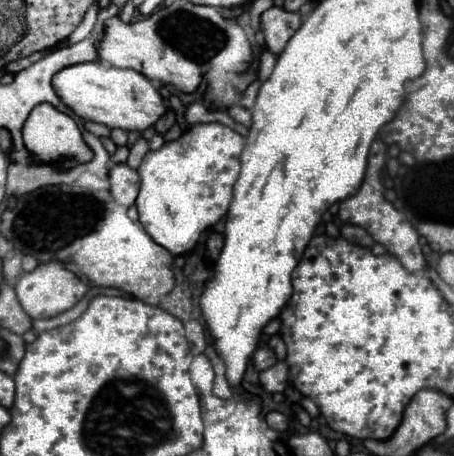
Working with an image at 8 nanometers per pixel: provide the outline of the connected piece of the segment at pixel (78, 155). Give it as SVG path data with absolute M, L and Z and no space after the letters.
M39 105L39 109L35 109L35 113L31 113L31 117L27 119L27 125L23 127L23 139L25 139L27 149L35 155L37 161L43 161L43 163L55 161L65 169L77 165L77 163L85 163L93 157L91 149L81 139L81 131L75 125L75 121L65 113L51 109L51 105Z

